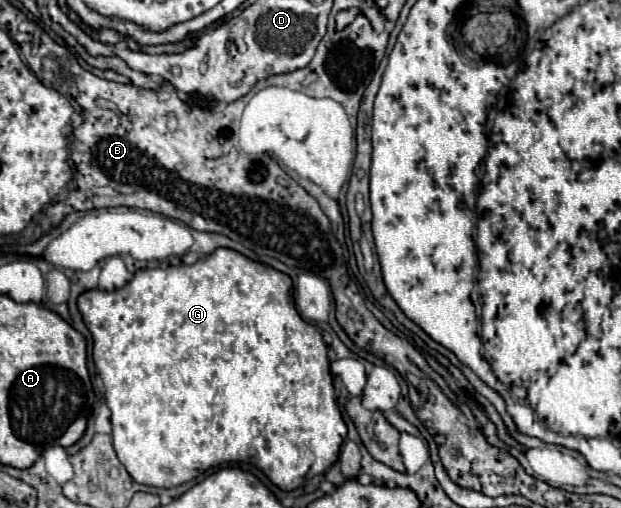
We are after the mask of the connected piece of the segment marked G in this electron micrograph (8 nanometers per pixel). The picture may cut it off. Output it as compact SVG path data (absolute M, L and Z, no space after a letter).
M222 247L192 265L180 263L176 267L170 265L164 269L138 269L134 277L116 291L84 291L78 297L78 309L94 339L92 359L104 383L104 397L110 409L114 449L120 463L126 467L128 475L134 481L154 487L176 487L196 479L210 467L218 467L224 463L252 463L260 467L274 485L284 491L292 491L300 487L306 479L324 473L336 463L340 445L346 439L346 423L340 415L332 389L328 349L322 341L322 335L298 315L292 297L292 279L286 273L276 271L264 263L252 261L234 249Z

